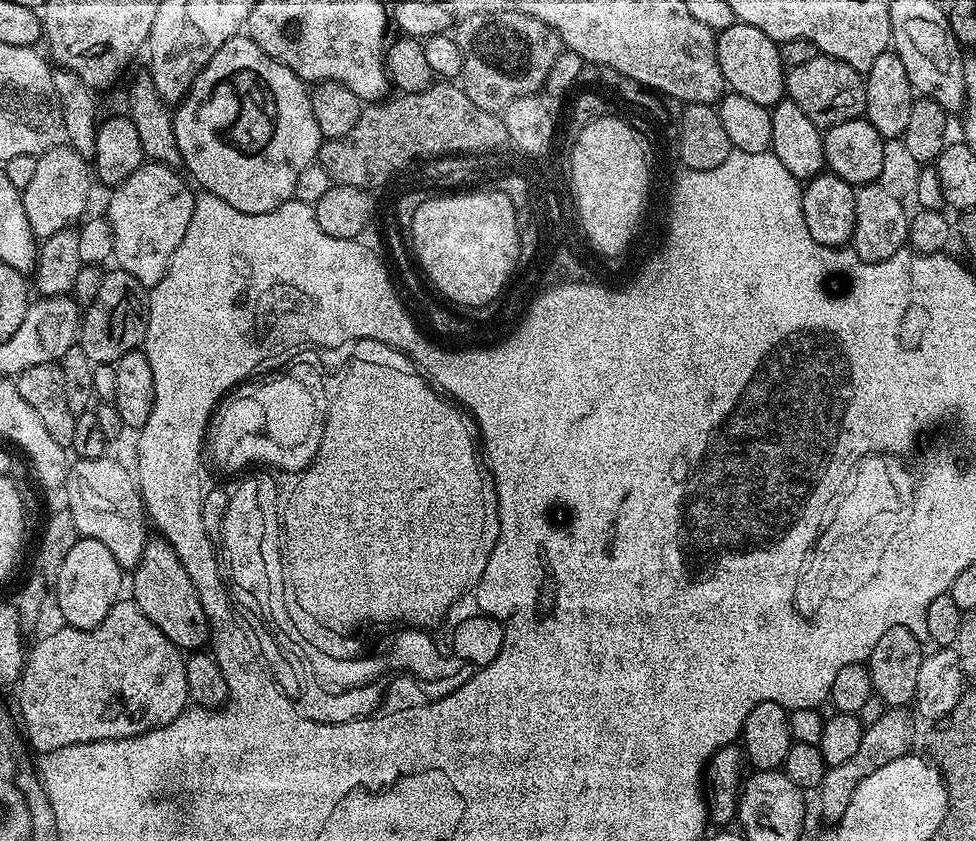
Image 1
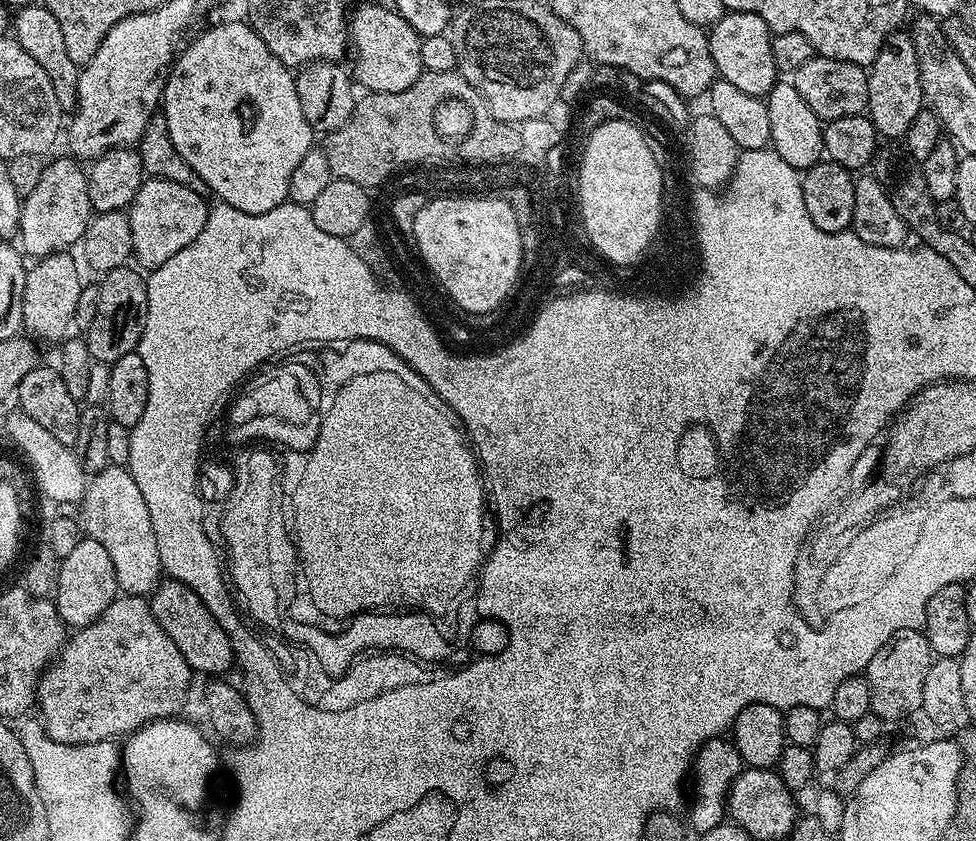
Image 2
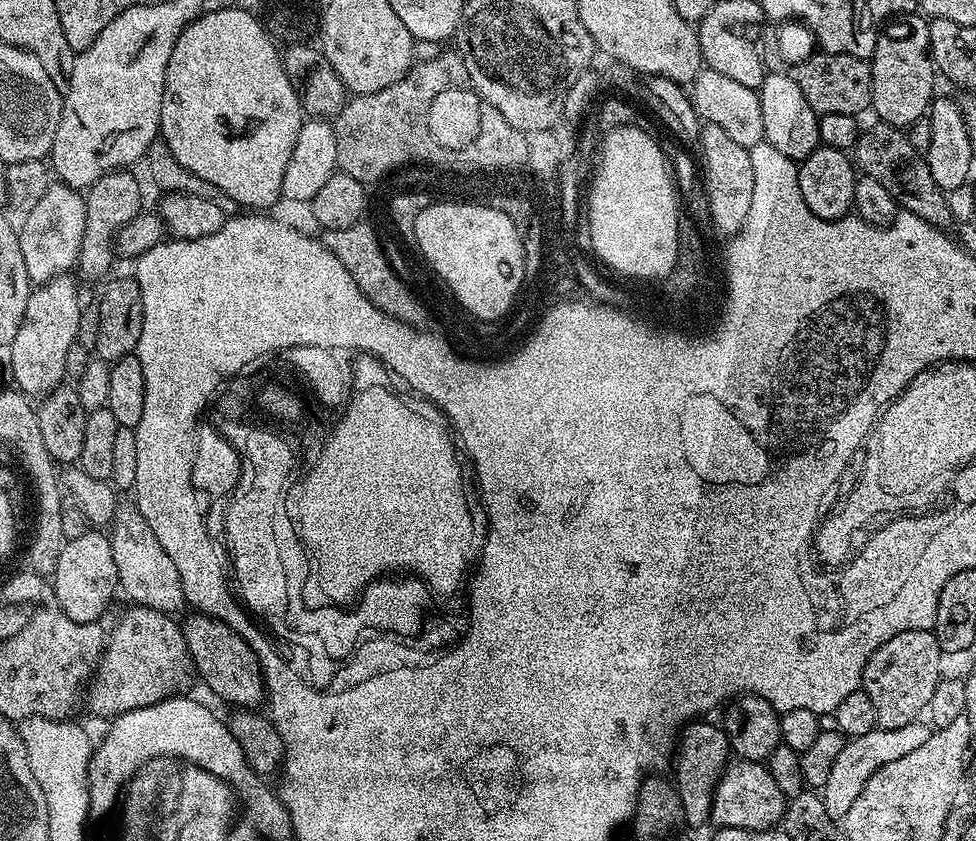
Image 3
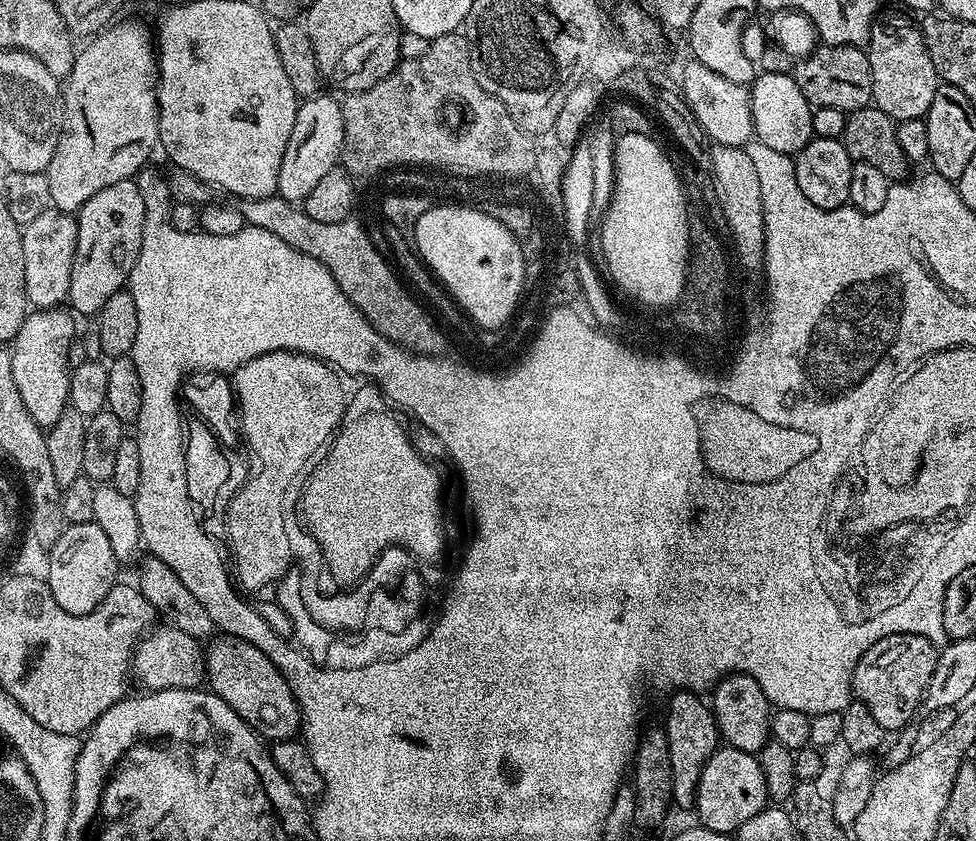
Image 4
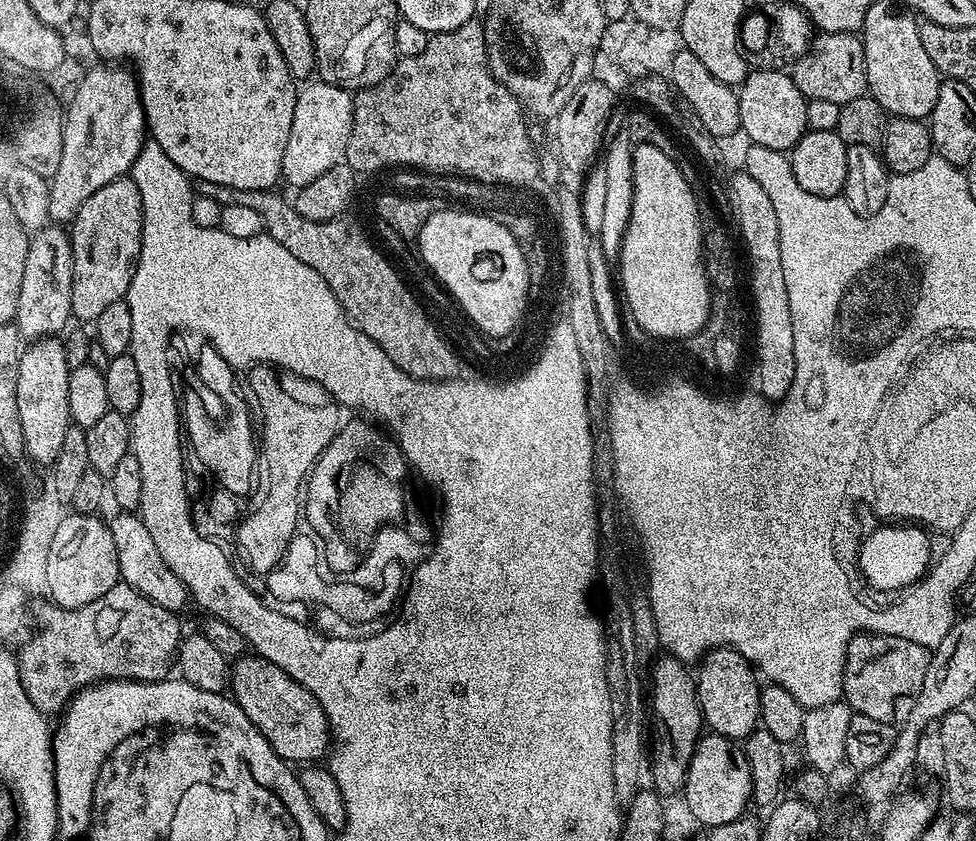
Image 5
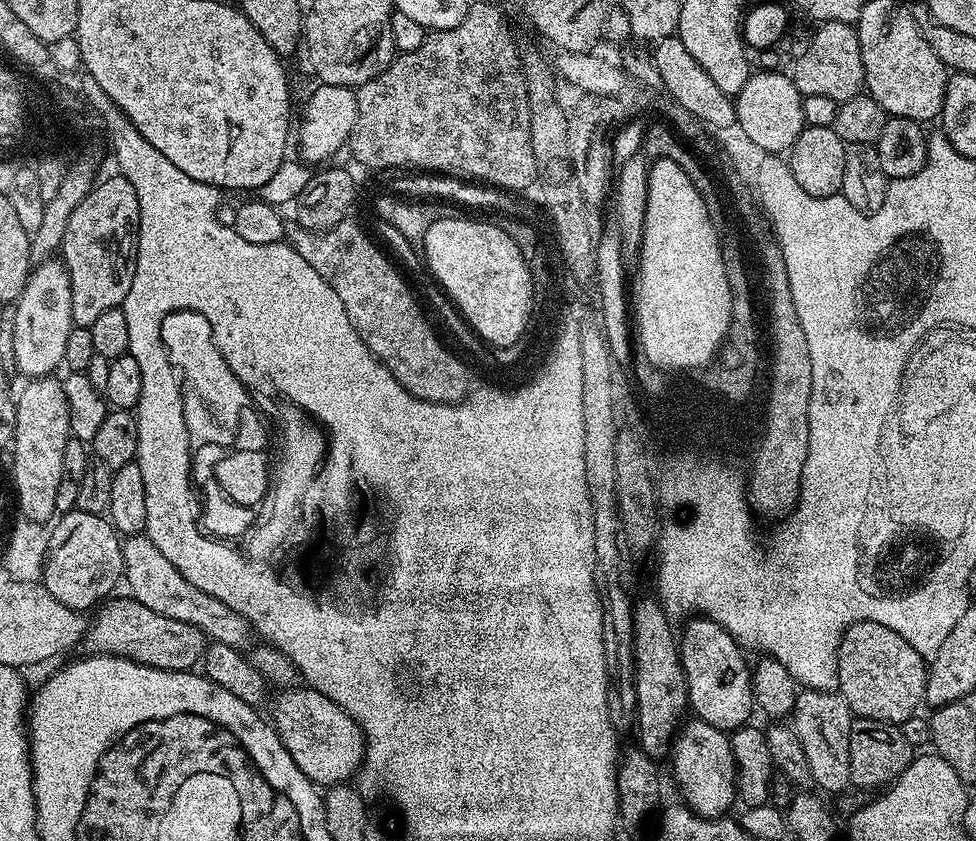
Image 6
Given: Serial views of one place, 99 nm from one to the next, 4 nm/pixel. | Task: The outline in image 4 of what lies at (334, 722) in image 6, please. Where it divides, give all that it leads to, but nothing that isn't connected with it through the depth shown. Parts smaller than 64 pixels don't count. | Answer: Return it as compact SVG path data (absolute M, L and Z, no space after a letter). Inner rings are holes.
M217 635L204 653L204 671L211 692L222 698L265 741L291 740L301 731L300 707L286 678L282 678L278 666L258 646L237 636Z

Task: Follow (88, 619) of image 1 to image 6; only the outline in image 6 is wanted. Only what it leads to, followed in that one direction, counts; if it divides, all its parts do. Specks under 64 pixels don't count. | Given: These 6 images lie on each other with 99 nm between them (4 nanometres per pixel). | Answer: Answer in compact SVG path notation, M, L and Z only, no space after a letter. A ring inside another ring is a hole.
M79 510L63 513L55 524L56 529L51 529L48 553L43 560L44 589L54 594L62 606L70 606L76 612L95 609L115 593L112 591L116 583L120 584L125 575L122 537L112 527L111 520Z

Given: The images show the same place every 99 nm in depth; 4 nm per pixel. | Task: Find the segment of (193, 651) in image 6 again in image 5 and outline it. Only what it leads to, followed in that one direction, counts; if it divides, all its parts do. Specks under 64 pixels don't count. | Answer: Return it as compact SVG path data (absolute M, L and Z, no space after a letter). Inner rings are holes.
M123 582L110 586L110 590L106 590L106 594L102 594L102 598L97 598L95 602L90 602L90 606L82 606L81 608L57 608L55 606L47 606L40 612L40 620L38 616L38 628L40 624L41 632L33 631L25 642L22 653L18 656L20 665L20 677L22 678L22 686L26 690L26 694L30 698L30 702L34 702L34 706L39 712L45 716L52 718L54 714L63 713L68 706L68 701L76 695L77 692L84 688L91 688L93 684L101 683L105 680L141 680L149 684L155 680L163 680L169 675L168 671L173 671L174 661L177 652L180 651L180 641L182 639L182 631L180 632L180 624L177 613L164 609L160 605L156 605L150 598L144 597L134 586L130 586Z

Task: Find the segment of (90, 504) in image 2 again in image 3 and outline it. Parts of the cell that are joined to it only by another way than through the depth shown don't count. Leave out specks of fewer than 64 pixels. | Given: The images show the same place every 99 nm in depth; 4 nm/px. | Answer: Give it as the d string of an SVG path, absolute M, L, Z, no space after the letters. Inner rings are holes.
M121 507L117 511L110 524L110 539L114 550L114 566L118 566L119 591L123 595L125 592L133 605L169 614L176 614L180 607L185 607L182 578L178 578L178 569L174 562L170 562L166 550L162 550L158 538L154 538L154 530L150 530L146 518L142 518L135 507Z

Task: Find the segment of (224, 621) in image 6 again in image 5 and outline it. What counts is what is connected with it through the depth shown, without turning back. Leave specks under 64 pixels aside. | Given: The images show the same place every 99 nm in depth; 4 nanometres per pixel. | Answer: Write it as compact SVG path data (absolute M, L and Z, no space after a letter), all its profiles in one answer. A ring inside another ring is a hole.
M118 512L115 515L108 525L111 533L114 534L121 581L134 586L144 597L150 598L156 605L177 614L181 613L186 604L190 602L188 588L163 562L154 538L150 535L150 530L146 529L146 524L142 522L137 513Z

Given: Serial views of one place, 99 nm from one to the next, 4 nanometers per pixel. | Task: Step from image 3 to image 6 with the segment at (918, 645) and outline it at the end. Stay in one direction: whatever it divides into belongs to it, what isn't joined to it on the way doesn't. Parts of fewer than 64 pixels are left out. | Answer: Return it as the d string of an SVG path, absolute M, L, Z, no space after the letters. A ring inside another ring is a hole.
M869 620L848 627L836 659L838 692L853 713L901 726L907 725L907 720L925 699L928 671L929 665L902 634L894 634L890 626L878 626L878 622Z

